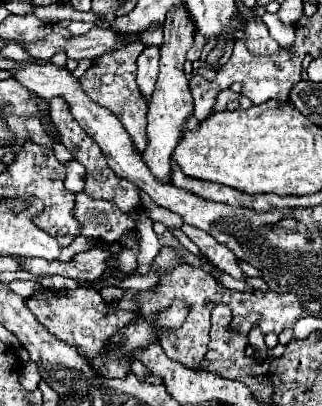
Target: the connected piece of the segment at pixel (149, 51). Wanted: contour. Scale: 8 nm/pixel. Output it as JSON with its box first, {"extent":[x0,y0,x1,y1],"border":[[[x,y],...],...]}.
{"extent":[138,46,158,100],"border":[[[146,46],[144,52],[138,56],[138,86],[142,94],[150,100],[150,94],[154,90],[154,82],[158,76],[158,46]]]}

